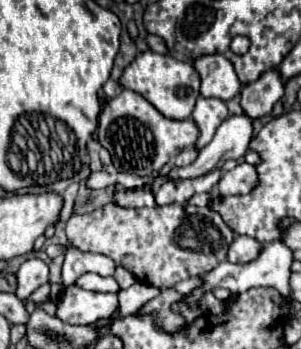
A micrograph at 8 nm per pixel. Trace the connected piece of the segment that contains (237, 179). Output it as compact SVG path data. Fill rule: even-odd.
M238 162L234 170L224 172L218 184L218 190L222 196L236 196L236 194L248 194L258 186L258 172L248 162Z

